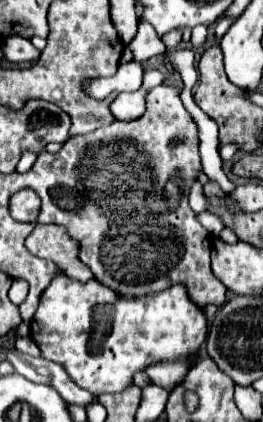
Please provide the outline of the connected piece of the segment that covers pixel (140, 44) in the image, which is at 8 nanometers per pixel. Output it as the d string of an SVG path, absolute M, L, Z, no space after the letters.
M139 22L139 32L137 32L135 40L129 44L129 48L133 50L135 60L149 60L149 58L160 54L168 55L161 38L155 36L155 30L143 22Z

